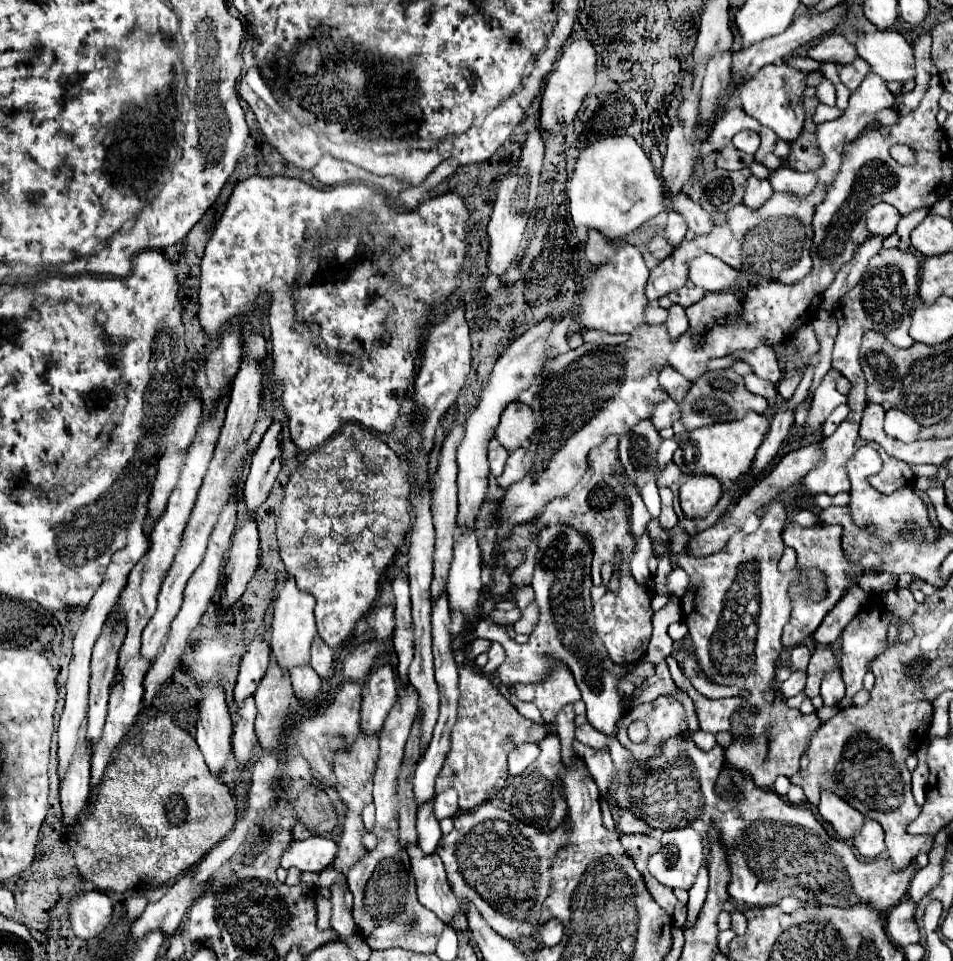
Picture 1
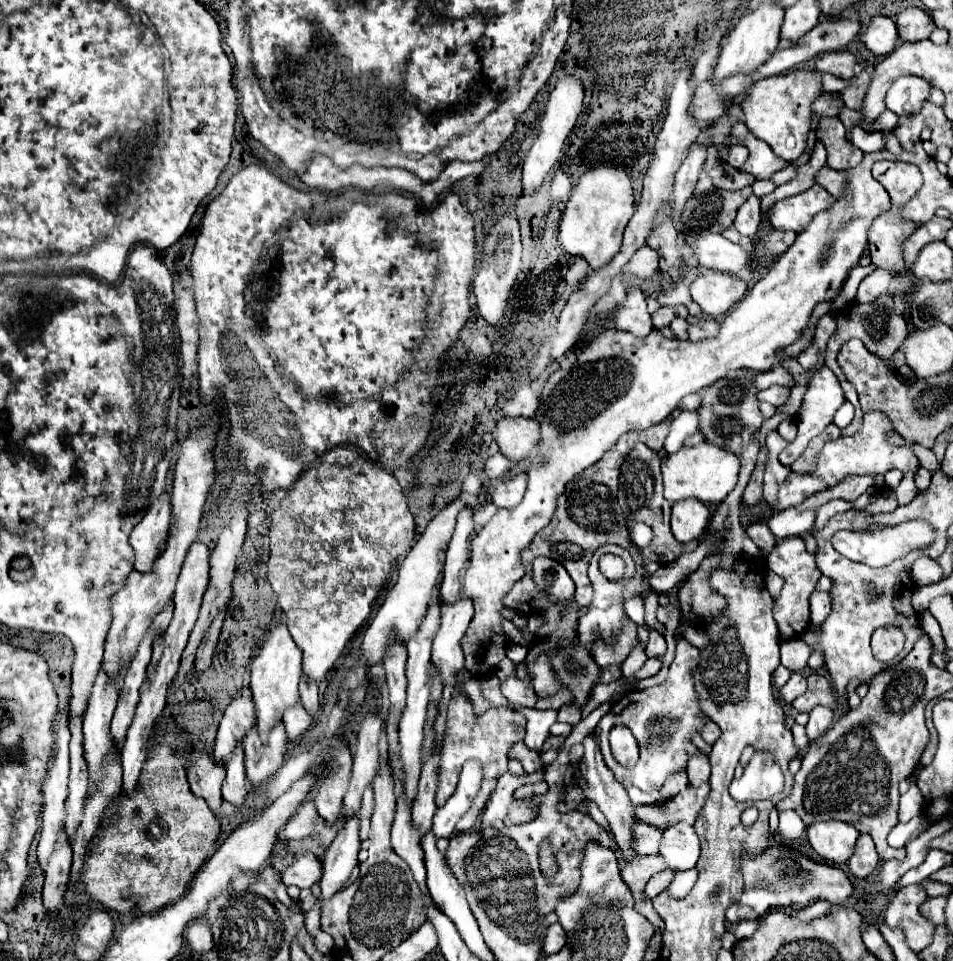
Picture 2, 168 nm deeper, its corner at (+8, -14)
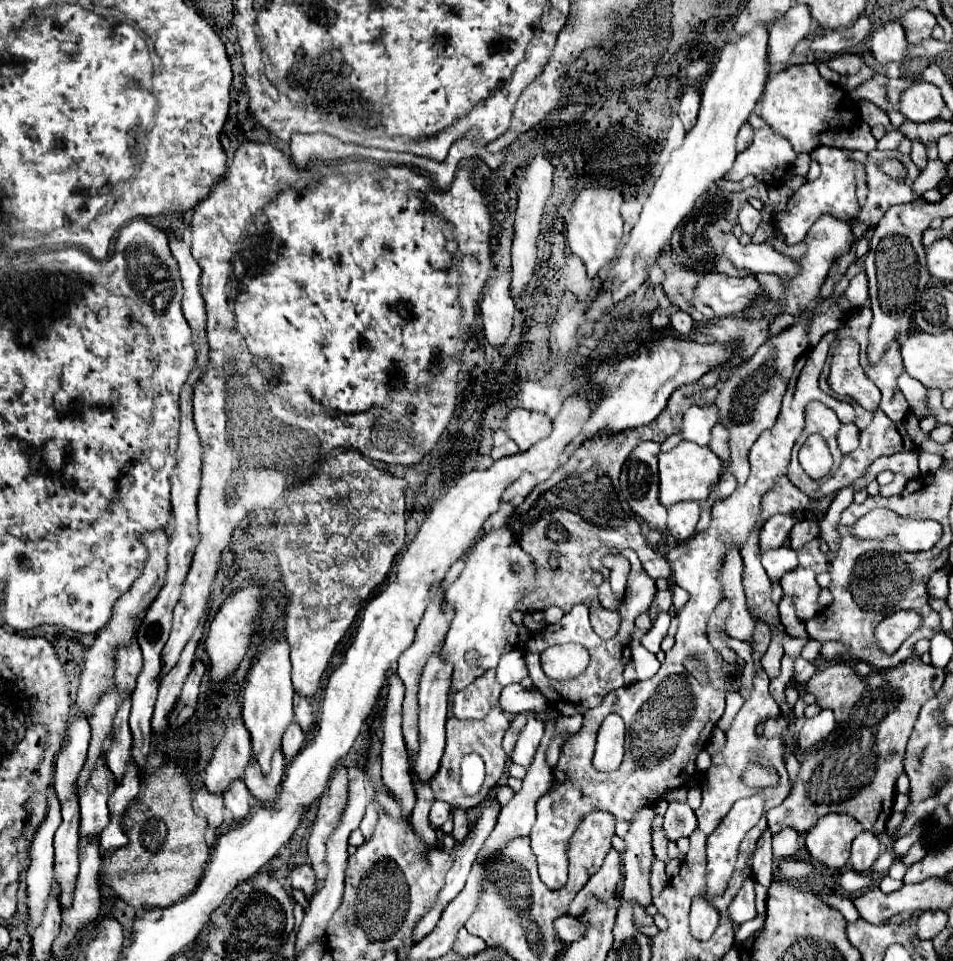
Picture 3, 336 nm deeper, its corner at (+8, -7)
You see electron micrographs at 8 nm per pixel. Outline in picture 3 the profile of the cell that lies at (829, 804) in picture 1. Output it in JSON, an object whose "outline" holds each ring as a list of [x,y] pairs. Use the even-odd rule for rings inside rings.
{"outline":[[[830,813],[820,817],[814,829],[808,831],[806,849],[818,863],[830,869],[840,869],[848,863],[850,843],[862,831],[862,825],[858,825],[852,817]]]}

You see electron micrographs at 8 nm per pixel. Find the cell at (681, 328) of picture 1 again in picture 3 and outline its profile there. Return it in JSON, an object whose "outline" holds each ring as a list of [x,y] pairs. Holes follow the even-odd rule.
{"outline":[[[676,311],[676,313],[670,317],[670,325],[672,325],[672,329],[674,329],[676,333],[688,335],[688,333],[692,331],[692,327],[694,327],[694,321],[692,321],[692,317],[690,317],[688,313]]]}

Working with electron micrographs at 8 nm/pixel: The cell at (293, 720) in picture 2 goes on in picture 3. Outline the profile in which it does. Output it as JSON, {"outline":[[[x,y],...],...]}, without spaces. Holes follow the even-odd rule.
{"outline":[[[292,723],[282,739],[282,753],[284,753],[286,761],[290,761],[298,755],[298,751],[302,749],[302,743],[304,743],[304,733],[302,733],[302,729],[298,729],[296,723]]]}

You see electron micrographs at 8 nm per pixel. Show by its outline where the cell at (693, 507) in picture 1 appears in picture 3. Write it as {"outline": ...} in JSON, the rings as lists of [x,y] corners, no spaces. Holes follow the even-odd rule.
{"outline":[[[692,501],[672,505],[668,509],[668,533],[676,541],[688,541],[690,537],[694,537],[698,519],[700,519],[700,505],[694,505]]]}

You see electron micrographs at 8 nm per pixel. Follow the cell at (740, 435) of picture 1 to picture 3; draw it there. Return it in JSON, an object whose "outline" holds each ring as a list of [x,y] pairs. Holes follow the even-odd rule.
{"outline":[[[682,441],[670,453],[658,453],[658,499],[664,507],[670,507],[678,501],[704,501],[710,493],[710,485],[720,481],[722,461],[708,449],[690,441]]]}

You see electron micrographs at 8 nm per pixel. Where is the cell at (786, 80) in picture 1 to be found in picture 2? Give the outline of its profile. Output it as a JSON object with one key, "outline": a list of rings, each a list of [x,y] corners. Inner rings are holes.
{"outline":[[[792,70],[788,74],[780,74],[780,76],[770,76],[770,78],[762,78],[758,82],[754,82],[754,86],[750,88],[750,92],[744,96],[742,100],[742,112],[746,116],[744,124],[748,126],[748,130],[764,140],[776,156],[792,162],[798,156],[804,154],[806,150],[806,136],[810,132],[810,104],[822,94],[822,84],[820,84],[820,74],[812,72],[812,70]]]}

